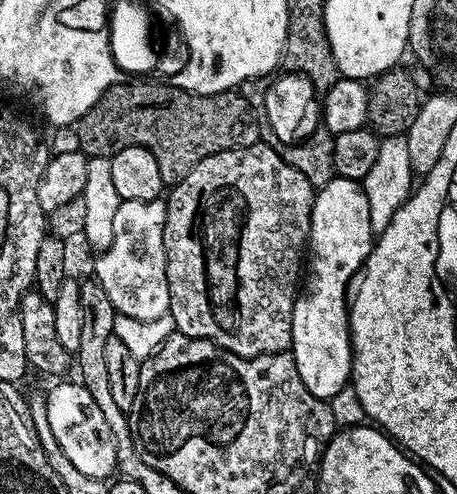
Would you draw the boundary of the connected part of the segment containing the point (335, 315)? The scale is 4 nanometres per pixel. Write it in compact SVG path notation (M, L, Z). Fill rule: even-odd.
M334 175L331 182L327 182L322 188L316 189L313 198L313 213L311 214L311 226L309 227L308 247L311 249L311 259L307 264L307 280L309 276L309 285L304 285L303 291L298 295L297 301L293 303L293 343L291 351L295 358L295 366L299 366L299 378L303 378L303 386L307 386L307 390L311 390L311 394L315 394L315 398L326 402L332 401L332 396L337 396L341 391L346 391L347 385L351 380L353 370L353 346L349 343L349 310L347 307L347 297L349 294L349 279L354 274L360 272L361 265L364 264L369 256L369 251L373 249L375 243L375 233L371 230L371 210L367 210L367 194L364 187L358 181L348 180L345 177Z

